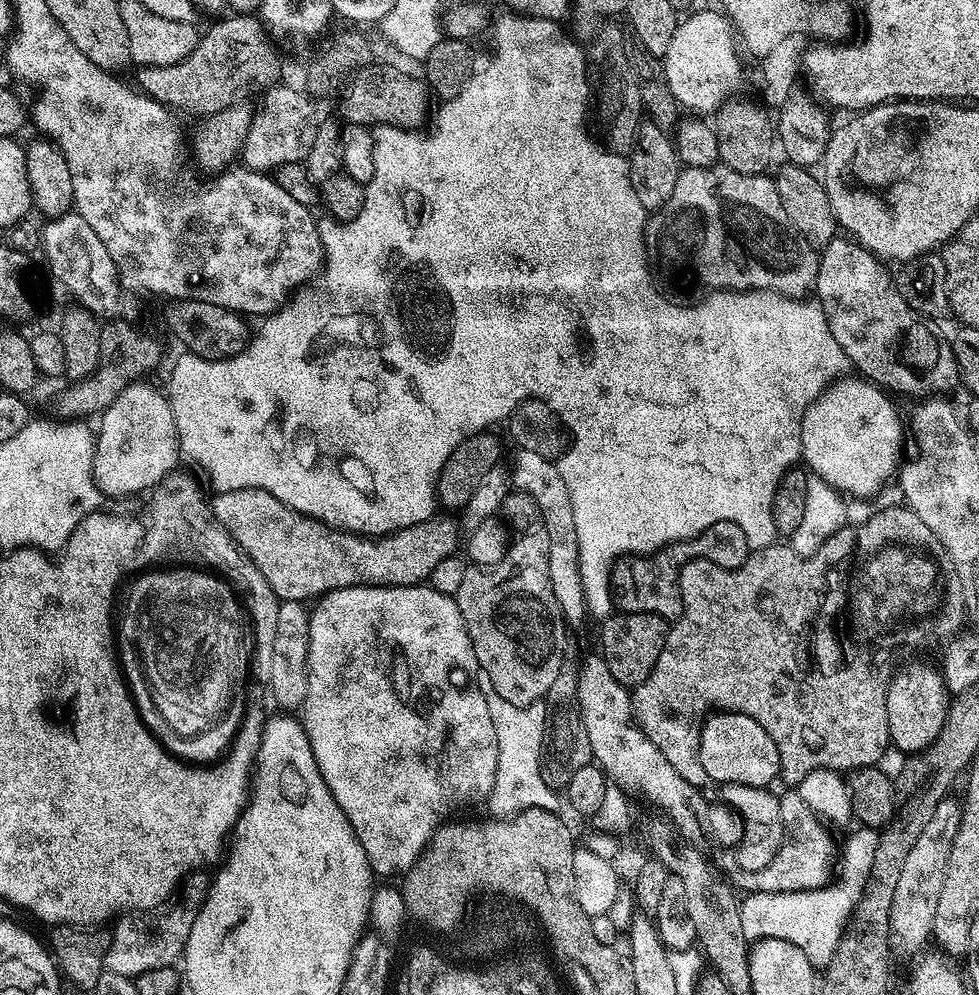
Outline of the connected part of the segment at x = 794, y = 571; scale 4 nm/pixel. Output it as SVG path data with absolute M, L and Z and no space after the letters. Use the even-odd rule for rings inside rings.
M907 506L881 507L881 512L873 514L869 520L864 520L861 524L849 522L844 527L838 529L832 537L816 551L813 556L799 556L796 551L784 542L777 542L769 546L769 548L755 549L746 558L746 562L737 568L723 568L709 560L691 560L682 566L680 571L680 593L684 599L684 612L669 627L668 637L664 643L662 654L658 654L658 662L654 662L654 670L650 670L650 674L646 678L646 688L660 688L660 702L692 702L694 704L702 704L702 713L707 717L713 710L723 712L736 712L739 715L748 715L752 719L756 719L759 726L762 726L766 734L773 739L774 745L778 748L780 755L780 773L782 780L792 786L799 786L802 778L806 778L806 774L810 774L819 768L828 768L832 772L847 774L854 768L871 768L881 763L880 759L884 756L884 751L889 751L890 741L888 739L888 715L886 714L886 694L888 687L892 681L892 671L888 668L888 648L892 647L892 640L896 640L896 624L900 624L900 616L912 616L912 612L924 612L924 608L932 608L932 600L936 600L936 596L940 596L940 588L944 588L944 584L940 584L940 580L944 580L944 576L940 576L940 572L944 572L944 557L947 556L946 550L938 542L938 538L930 532L929 527L918 514L911 511Z

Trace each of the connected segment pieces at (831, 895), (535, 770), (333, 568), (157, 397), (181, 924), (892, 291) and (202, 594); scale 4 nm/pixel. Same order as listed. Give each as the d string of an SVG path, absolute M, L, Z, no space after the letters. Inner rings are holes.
M863 826L857 829L842 844L838 875L823 888L801 892L749 892L739 901L743 933L749 942L785 939L806 954L813 968L823 970L827 967L830 958L834 958L834 950L852 917L854 906L858 906L858 898L862 896L870 865L874 862L874 850L878 848L880 833L877 829Z
M480 672L475 679L486 698L490 719L494 721L494 735L498 738L498 768L492 793L486 798L486 805L492 811L489 813L496 818L507 818L523 808L545 808L555 812L559 795L544 781L542 771L542 749L550 724L547 703L535 700L530 706L514 706L514 702L506 702L506 698L501 698L498 690L494 690L485 672Z
M243 488L221 492L220 507L214 510L217 524L224 527L236 541L236 547L244 553L252 564L262 570L262 578L270 582L270 590L280 601L299 600L312 602L339 588L351 588L353 584L367 584L374 588L394 588L406 584L424 584L427 576L443 562L447 556L456 552L460 544L462 528L448 516L433 515L426 522L418 522L414 526L406 526L397 532L389 532L387 536L359 536L356 532L344 532L340 528L332 528L323 520L315 520L274 498L274 494L266 494L266 490Z
M135 381L132 384L128 385L126 389L119 394L118 398L114 400L110 404L108 408L105 408L101 413L100 419L100 428L97 427L96 430L96 450L95 450L95 458L92 460L92 476L95 478L95 482L100 488L100 491L103 495L110 496L122 496L124 494L132 494L134 492L140 492L142 490L149 491L153 489L160 481L165 477L165 475L169 474L169 472L173 471L177 467L177 460L180 459L180 451L179 451L179 440L177 438L177 427L174 426L174 416L173 411L170 410L170 404L168 402L167 395L160 389L160 391L156 390L154 387L144 384L148 382L143 381Z
M183 892L179 893L180 904L173 903L155 914L125 914L115 921L116 929L113 930L112 936L110 932L108 949L104 952L104 966L107 971L135 978L146 974L146 970L173 967L183 957L186 938L190 938L190 926L194 926L194 918L202 903L199 895L196 897L192 892Z
M852 238L831 240L819 253L820 265L816 275L816 296L828 311L832 331L844 351L844 359L857 368L861 377L887 390L889 393L905 392L918 398L939 397L948 394L960 384L960 371L952 353L952 345L947 339L939 340L928 329L929 321L907 305L906 299L896 288L893 273L884 269L885 261L873 249L865 247Z
M164 566L159 570L145 571L135 578L136 585L124 608L124 621L118 624L118 652L136 706L148 727L159 733L160 743L173 756L188 762L215 761L231 745L232 737L244 719L244 687L248 684L249 665L254 660L251 623L244 622L236 636L236 607L239 609L242 601L227 579L196 566ZM140 640L148 644L148 652L152 656L159 652L164 656L176 652L176 660L180 664L136 664L140 656ZM235 648L236 660L240 664L228 664ZM203 656L208 664L192 664Z

